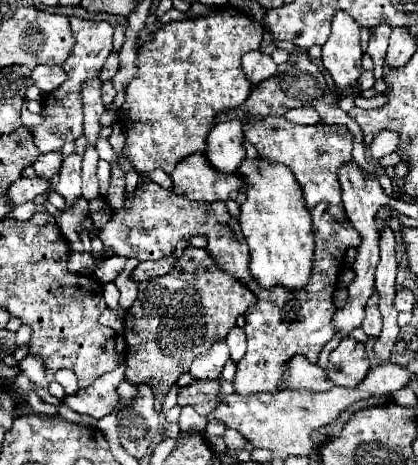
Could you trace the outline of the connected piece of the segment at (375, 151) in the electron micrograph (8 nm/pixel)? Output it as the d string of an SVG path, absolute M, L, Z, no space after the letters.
M392 130L378 132L376 138L374 138L374 142L370 144L370 156L372 156L372 160L378 162L382 156L394 152L398 148L398 144L400 144L400 140L398 140L396 132L392 132Z

